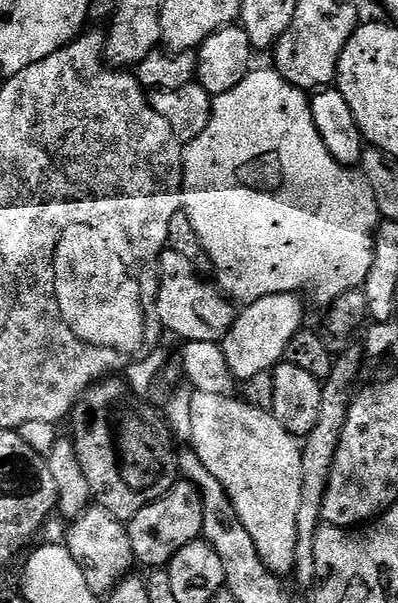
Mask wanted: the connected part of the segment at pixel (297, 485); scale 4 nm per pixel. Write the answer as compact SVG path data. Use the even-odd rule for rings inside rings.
M198 393L192 397L191 434L188 437L188 441L193 443L192 453L199 456L203 468L207 468L207 472L211 472L227 492L265 567L276 576L292 575L297 543L295 519L299 513L299 496L303 496L303 460L298 439L289 434L279 420L275 420L273 413L249 406L244 400L236 397L209 398Z

